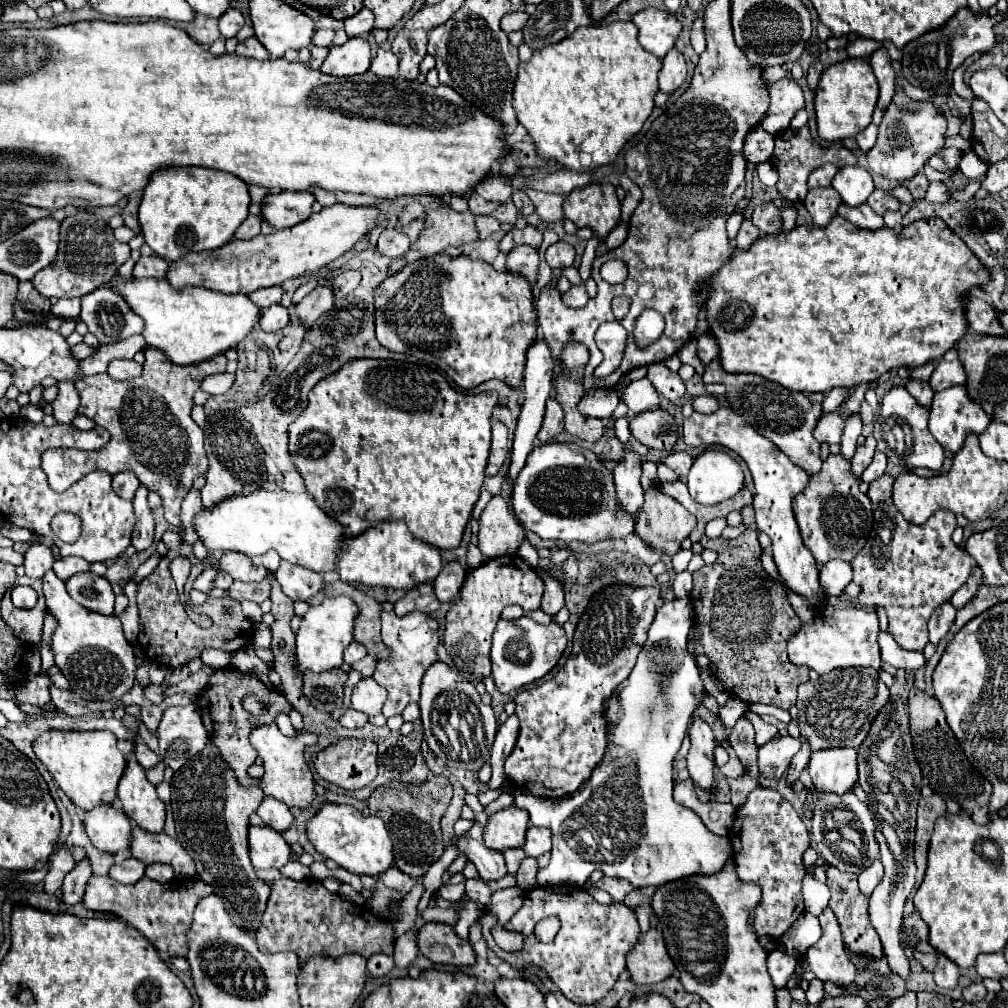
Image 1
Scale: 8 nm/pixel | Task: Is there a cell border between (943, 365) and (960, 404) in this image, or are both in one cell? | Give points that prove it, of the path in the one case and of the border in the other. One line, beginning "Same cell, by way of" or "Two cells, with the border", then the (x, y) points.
Two cells, with the border (934, 393), (946, 390), (947, 388), (951, 388), (951, 386), (965, 385)

